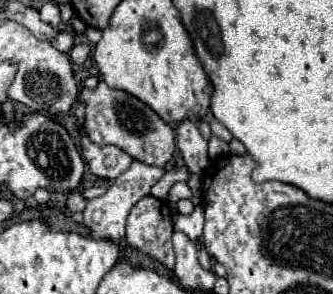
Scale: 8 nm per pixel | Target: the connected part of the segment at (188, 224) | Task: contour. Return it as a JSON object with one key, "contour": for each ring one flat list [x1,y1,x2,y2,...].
{"contour":[[196,207,192,215,174,215,174,229,186,233,192,241,202,237,204,227,204,209]]}

